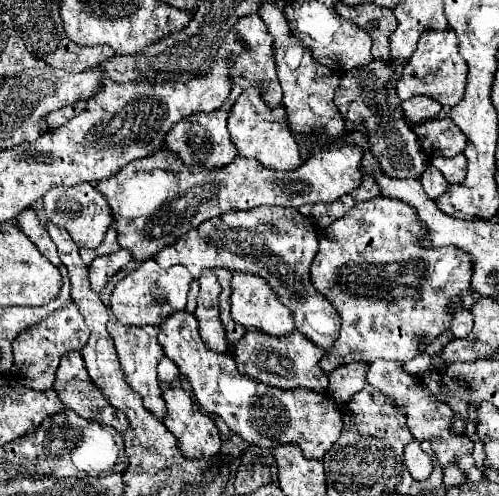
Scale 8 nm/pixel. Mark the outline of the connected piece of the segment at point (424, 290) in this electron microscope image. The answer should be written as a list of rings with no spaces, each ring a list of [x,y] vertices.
[[[377,196],[373,200],[359,202],[343,218],[331,222],[327,228],[317,230],[317,234],[319,252],[311,264],[311,282],[315,290],[319,290],[341,316],[339,338],[335,340],[333,350],[319,362],[325,372],[333,372],[337,366],[351,362],[371,364],[379,358],[405,364],[425,352],[425,348],[437,336],[449,330],[449,322],[453,318],[453,302],[459,302],[463,310],[471,310],[471,306],[477,302],[471,290],[471,254],[455,246],[421,246],[425,226],[419,222],[415,208],[403,200]]]

